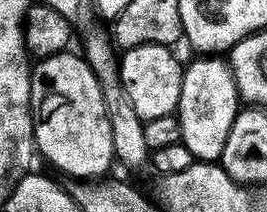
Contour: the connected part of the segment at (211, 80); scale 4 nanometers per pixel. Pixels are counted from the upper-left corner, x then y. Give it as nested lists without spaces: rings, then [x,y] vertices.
[[[195,56],[190,63],[186,63],[183,72],[183,83],[179,93],[179,105],[177,107],[177,117],[179,119],[179,137],[185,148],[189,148],[192,159],[201,162],[218,163],[221,152],[225,148],[225,140],[231,131],[231,125],[236,114],[241,109],[241,99],[239,90],[235,87],[235,77],[230,65],[223,62],[219,56]]]

